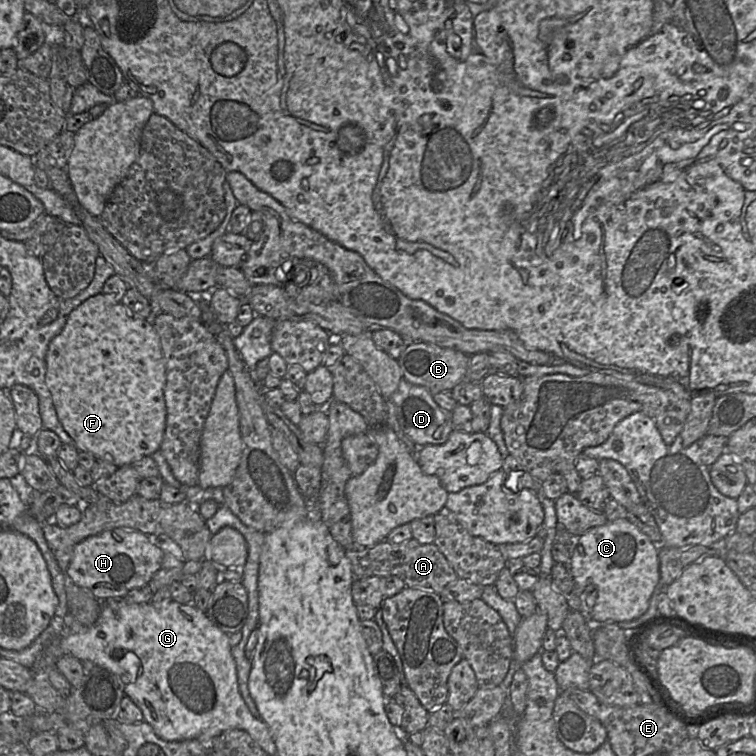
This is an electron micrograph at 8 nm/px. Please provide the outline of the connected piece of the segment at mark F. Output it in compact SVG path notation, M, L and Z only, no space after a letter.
M103 293L97 294L88 298L70 313L62 331L51 340L45 361L47 368L46 384L51 393L57 417L65 431L75 441L79 451L90 452L96 459L107 460L117 466L117 468L120 468L131 466L143 457L150 456L159 450L166 425L166 405L164 399L166 363L159 336L151 319L136 317L121 302L116 302Z

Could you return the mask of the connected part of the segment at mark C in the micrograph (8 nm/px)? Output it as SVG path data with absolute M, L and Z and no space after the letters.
M628 519L607 522L577 537L570 559L570 573L577 596L580 597L590 584L597 589L597 598L590 612L592 624L632 621L646 613L660 580L658 550L658 545Z

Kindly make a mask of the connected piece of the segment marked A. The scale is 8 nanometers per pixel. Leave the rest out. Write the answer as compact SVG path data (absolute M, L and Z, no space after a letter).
M413 537L401 543L383 540L369 547L346 550L346 557L351 562L354 579L394 575L400 577L407 587L440 594L450 582L459 578L447 558L433 542L421 544Z

